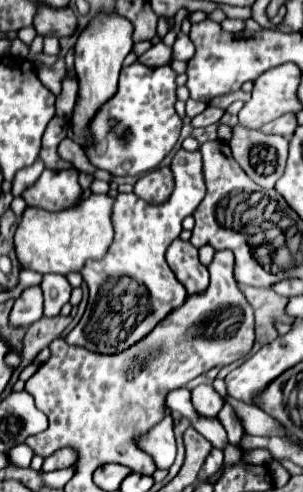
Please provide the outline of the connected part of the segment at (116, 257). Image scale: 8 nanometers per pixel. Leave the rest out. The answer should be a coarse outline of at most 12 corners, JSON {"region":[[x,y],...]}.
{"region":[[177,150],[173,194],[117,194],[113,242],[71,346],[119,354],[187,294],[165,262],[205,196],[201,152]]}

